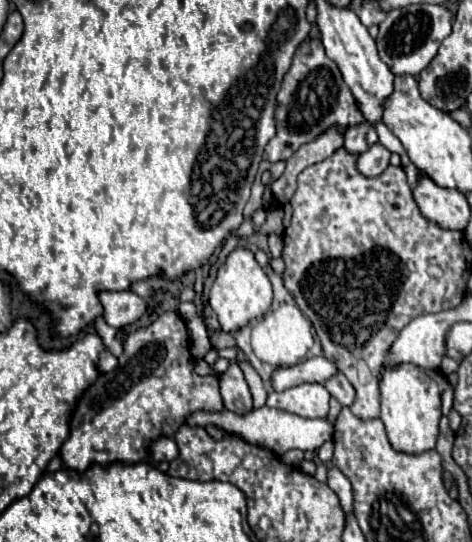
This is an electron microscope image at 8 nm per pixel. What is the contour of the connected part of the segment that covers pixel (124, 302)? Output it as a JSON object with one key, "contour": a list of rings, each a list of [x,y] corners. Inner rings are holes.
{"contour":[[[104,291],[100,293],[100,301],[104,305],[106,323],[116,329],[134,325],[148,309],[146,299],[132,291]]]}

